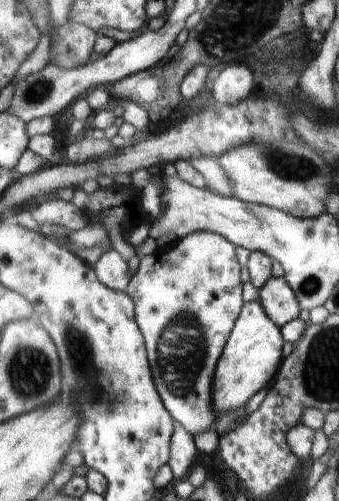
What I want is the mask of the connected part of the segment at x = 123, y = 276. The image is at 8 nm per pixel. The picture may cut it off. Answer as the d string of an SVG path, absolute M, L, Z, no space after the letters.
M108 250L94 268L96 268L96 274L100 276L100 280L108 288L112 288L116 292L124 292L124 294L128 292L134 274L130 270L130 262L120 252Z

